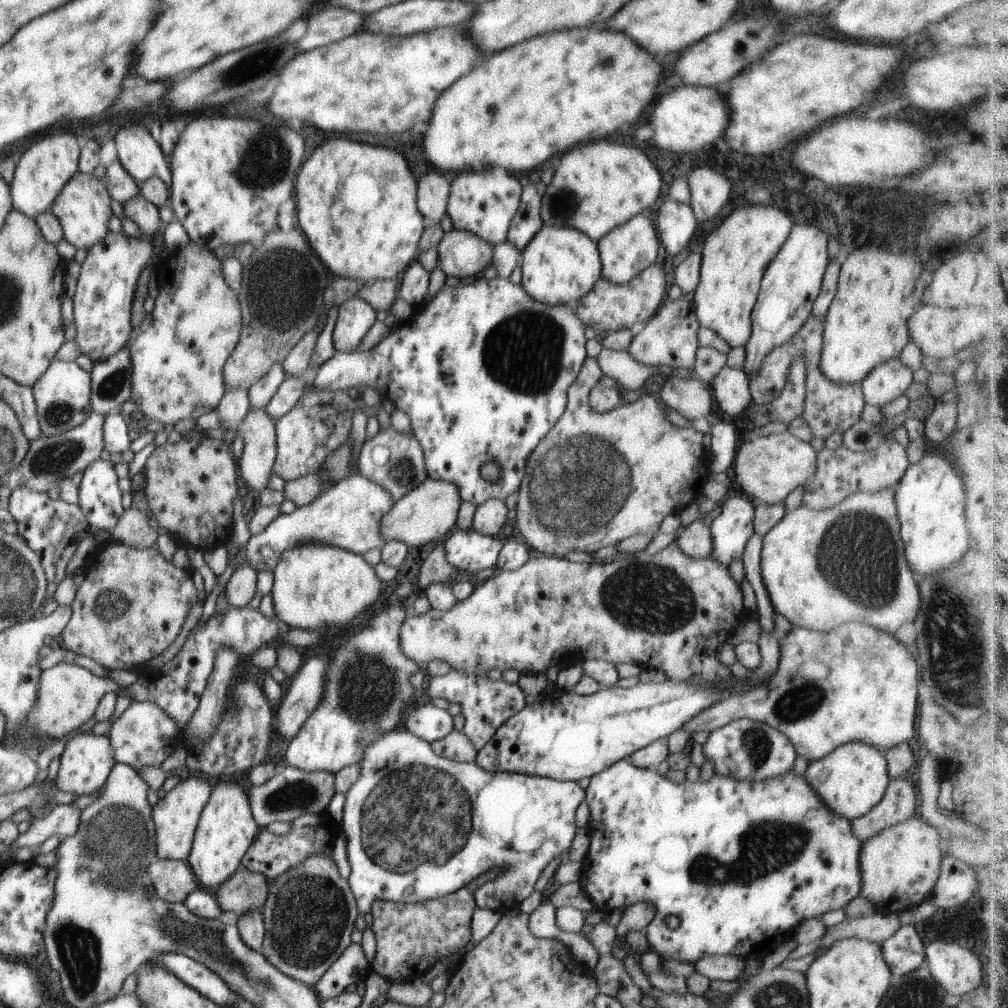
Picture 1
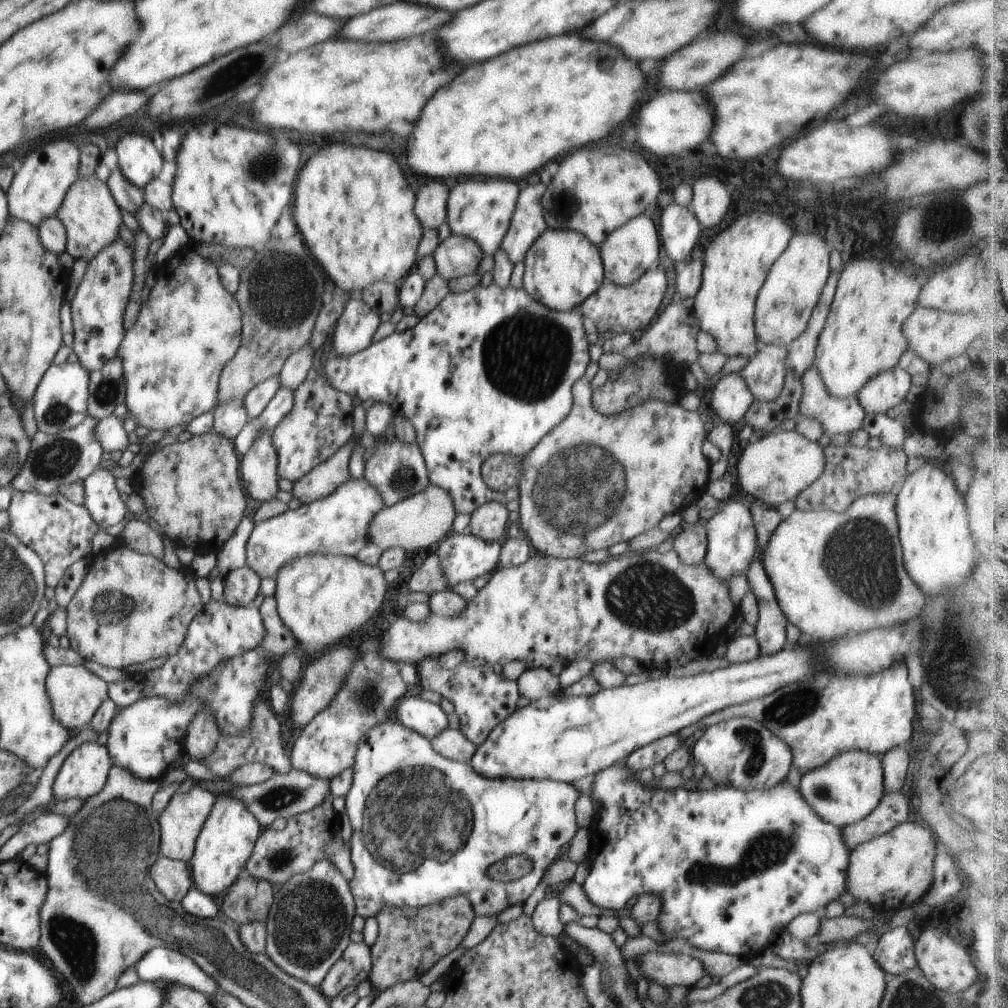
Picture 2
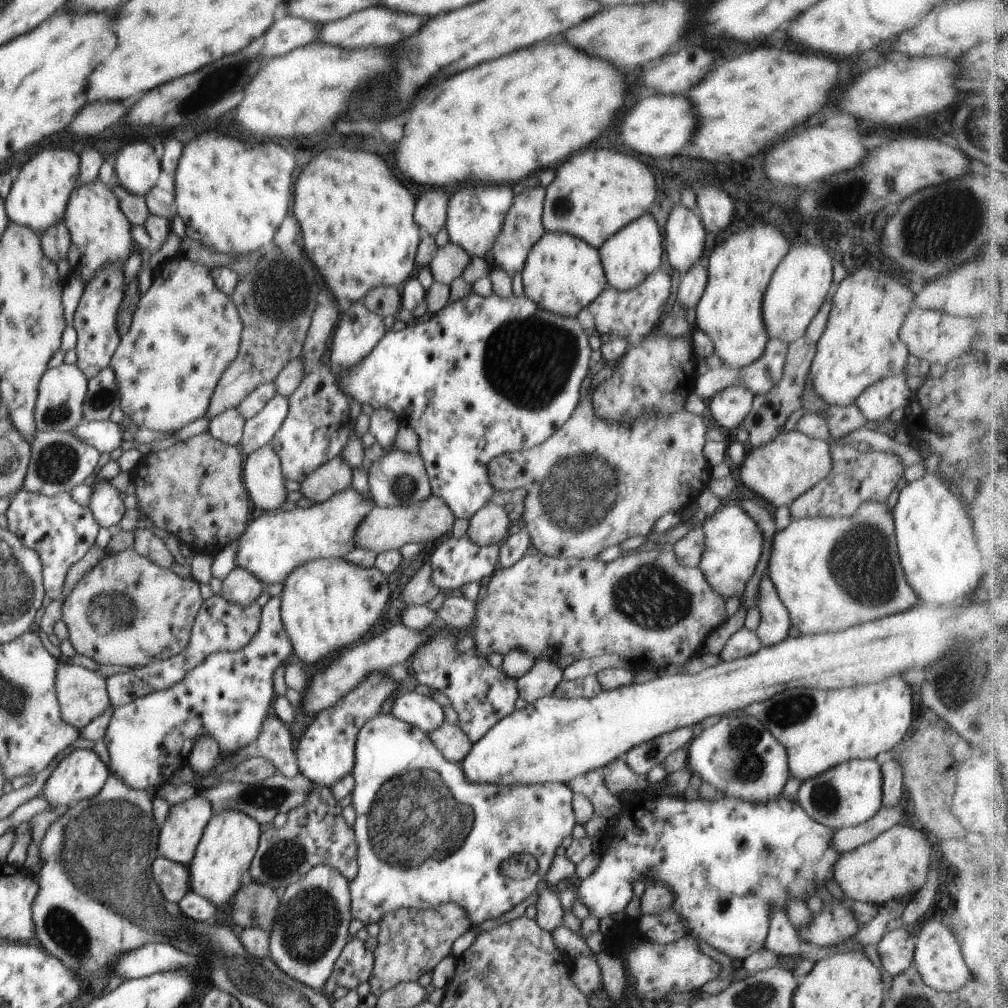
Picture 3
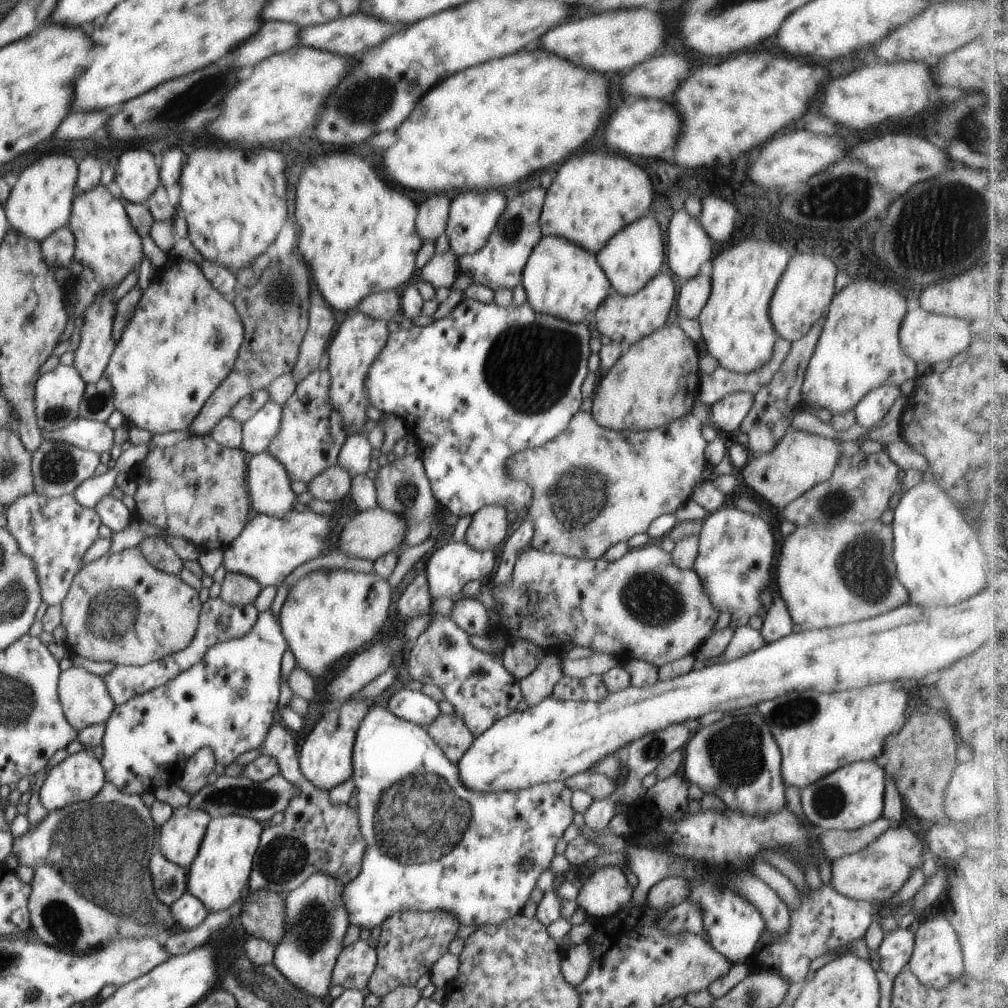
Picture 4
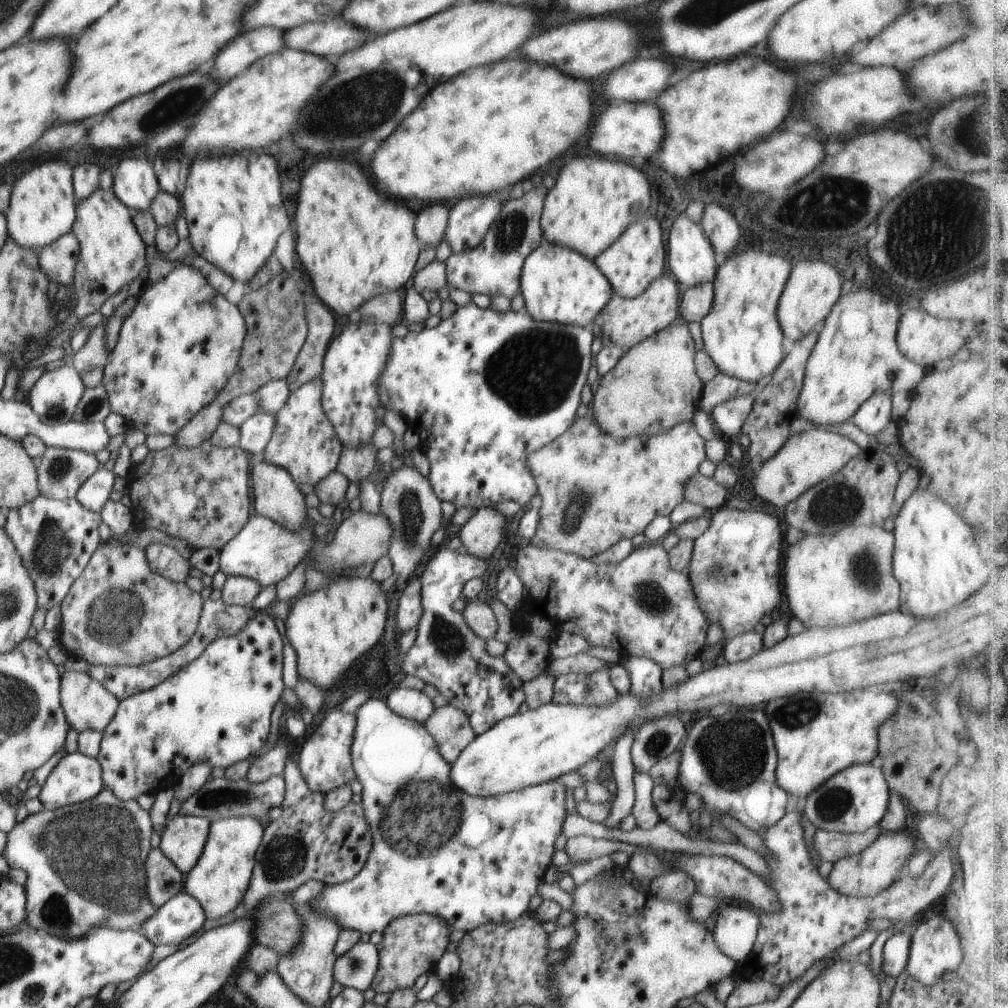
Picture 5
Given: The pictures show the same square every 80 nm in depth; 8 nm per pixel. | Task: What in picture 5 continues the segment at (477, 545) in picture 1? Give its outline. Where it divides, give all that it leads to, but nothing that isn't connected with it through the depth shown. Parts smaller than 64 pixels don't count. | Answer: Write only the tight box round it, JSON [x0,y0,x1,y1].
[404,547,525,735]

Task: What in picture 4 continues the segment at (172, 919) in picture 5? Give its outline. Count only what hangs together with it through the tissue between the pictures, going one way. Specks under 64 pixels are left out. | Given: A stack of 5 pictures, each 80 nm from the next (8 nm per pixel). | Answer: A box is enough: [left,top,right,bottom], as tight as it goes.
[170,891,210,931]

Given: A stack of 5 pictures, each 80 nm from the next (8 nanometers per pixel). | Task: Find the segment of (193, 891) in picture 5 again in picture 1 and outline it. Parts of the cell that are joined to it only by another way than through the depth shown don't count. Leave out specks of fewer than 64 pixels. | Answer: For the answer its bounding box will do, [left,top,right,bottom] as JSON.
[187,780,261,891]

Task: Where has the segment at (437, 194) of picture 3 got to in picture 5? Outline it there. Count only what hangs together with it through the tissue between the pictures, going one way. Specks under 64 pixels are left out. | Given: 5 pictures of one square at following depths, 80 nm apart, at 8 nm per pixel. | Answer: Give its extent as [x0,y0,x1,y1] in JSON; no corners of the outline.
[415,203,448,248]

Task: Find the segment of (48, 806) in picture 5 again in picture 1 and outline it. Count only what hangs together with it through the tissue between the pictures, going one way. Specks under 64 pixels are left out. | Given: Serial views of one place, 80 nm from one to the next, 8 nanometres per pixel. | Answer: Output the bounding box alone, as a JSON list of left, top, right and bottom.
[55,730,115,796]

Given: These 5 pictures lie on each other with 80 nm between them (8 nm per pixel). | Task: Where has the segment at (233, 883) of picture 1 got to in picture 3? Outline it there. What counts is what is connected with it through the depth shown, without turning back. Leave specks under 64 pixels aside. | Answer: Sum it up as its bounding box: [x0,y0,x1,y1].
[227,880,279,931]

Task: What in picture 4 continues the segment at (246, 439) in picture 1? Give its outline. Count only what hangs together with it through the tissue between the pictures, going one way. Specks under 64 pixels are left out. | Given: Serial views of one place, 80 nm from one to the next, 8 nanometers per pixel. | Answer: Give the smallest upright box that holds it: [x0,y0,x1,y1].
[248,450,300,517]

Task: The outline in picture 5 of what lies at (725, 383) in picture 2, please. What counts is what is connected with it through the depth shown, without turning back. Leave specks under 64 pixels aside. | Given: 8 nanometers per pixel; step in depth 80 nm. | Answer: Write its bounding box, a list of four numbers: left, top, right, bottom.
[710,394,754,440]

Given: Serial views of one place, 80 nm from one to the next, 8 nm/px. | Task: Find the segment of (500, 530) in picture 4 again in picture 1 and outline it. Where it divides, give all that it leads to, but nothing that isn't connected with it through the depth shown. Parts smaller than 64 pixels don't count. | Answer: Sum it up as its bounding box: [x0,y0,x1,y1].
[472,499,508,536]

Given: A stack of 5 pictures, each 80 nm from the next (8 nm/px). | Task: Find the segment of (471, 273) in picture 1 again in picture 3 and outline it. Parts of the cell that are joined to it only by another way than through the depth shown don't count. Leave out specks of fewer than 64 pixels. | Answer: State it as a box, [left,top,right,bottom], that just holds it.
[428,241,471,286]

